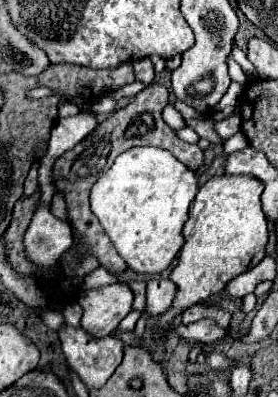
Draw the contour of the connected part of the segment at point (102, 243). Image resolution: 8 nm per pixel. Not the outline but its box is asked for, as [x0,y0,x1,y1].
[42,83,204,305]

